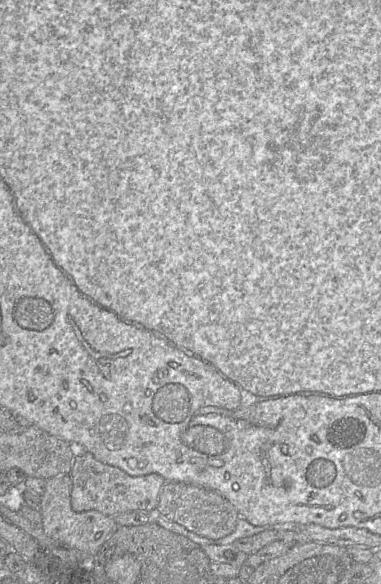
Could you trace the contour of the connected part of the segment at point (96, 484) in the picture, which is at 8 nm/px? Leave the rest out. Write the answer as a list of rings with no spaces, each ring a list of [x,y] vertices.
[[[78,450],[70,471],[71,506],[75,512],[97,510],[107,516],[142,510],[154,513],[165,480],[158,474],[131,476],[118,467],[98,461],[90,452]]]

